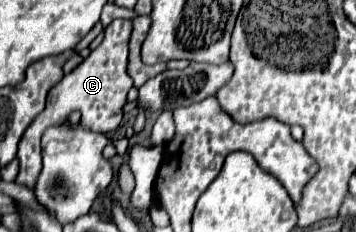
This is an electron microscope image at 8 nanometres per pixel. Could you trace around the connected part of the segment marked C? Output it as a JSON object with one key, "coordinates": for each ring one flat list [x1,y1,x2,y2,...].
{"coordinates":[[114,19,104,29,104,41,68,75,62,77,60,83,56,83,46,101,46,109,32,121,32,125,26,129,26,133,20,139,18,145,18,161,20,171,16,177,16,183,26,185,28,189,34,189,36,177,42,169,42,145,40,139,44,135,44,129,54,125,64,125,68,115,72,111,82,111,80,127,88,131,100,131,110,133,114,131,122,121,122,109,126,105,126,95,130,91,132,77,128,75,128,39,130,39,132,23,128,19]]}

